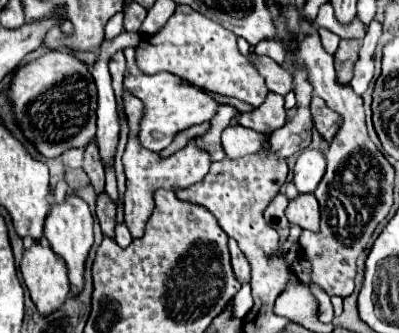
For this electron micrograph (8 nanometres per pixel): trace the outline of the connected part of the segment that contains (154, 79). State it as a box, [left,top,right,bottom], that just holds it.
[123,49,218,153]

